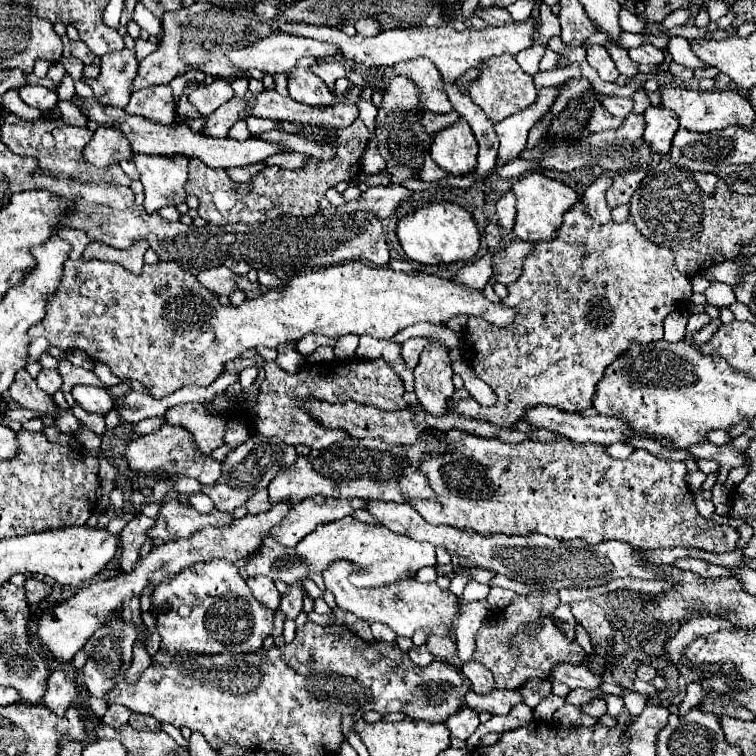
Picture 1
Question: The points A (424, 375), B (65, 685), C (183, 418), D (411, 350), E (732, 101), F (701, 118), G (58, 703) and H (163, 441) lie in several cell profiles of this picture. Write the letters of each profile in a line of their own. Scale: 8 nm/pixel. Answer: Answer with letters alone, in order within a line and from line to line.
A
B G
C
D
E F
H

